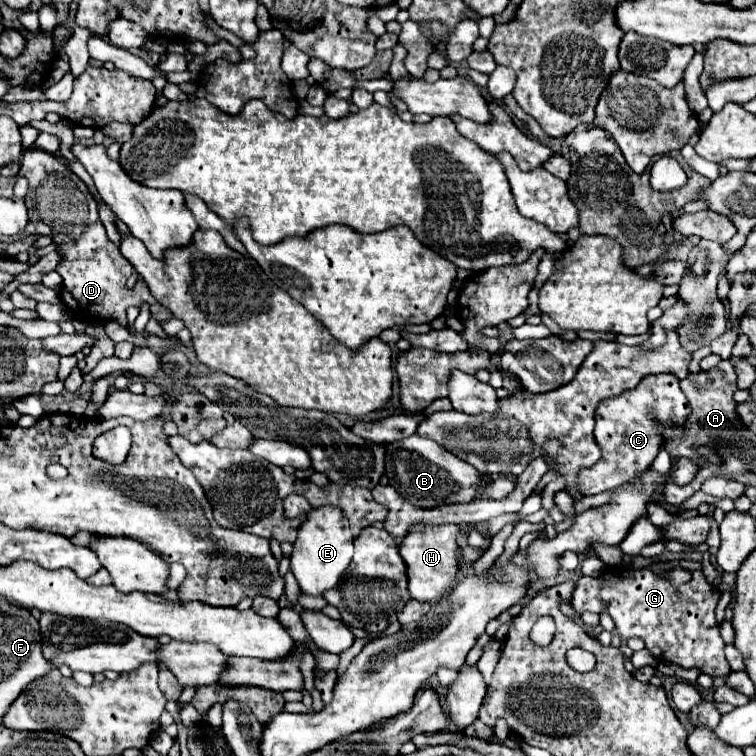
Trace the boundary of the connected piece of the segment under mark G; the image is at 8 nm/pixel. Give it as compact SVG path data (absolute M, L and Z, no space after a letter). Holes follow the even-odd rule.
M691 560L664 561L636 569L630 565L606 567L598 577L580 577L570 599L578 613L594 611L608 613L622 639L638 637L656 661L676 663L680 667L698 667L712 677L726 677L730 665L724 657L724 641L716 621L716 605L720 591L706 583L702 563ZM674 567L684 567L692 573L688 583L676 585L664 577Z

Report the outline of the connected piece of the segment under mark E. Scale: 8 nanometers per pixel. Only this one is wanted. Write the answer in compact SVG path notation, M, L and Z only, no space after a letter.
M326 505L312 509L298 529L298 539L290 555L290 571L294 573L300 591L306 595L324 595L332 589L352 559L352 531L348 519L338 507Z

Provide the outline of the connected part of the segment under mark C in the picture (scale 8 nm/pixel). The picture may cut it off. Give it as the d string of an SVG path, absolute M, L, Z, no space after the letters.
M670 373L666 375L646 375L636 389L624 391L620 397L606 399L598 405L594 439L602 449L602 459L578 473L578 489L582 495L596 495L608 489L616 489L634 477L638 477L646 467L652 465L660 451L662 427L666 423L682 425L690 415L690 405L682 393L678 379Z

